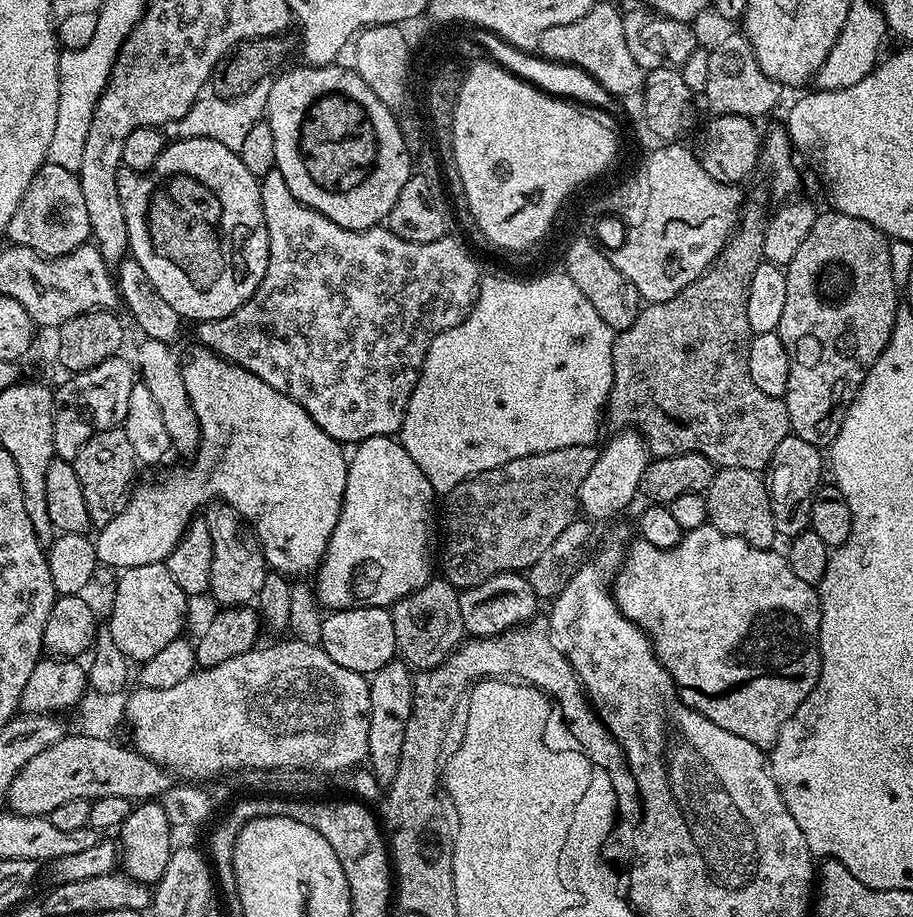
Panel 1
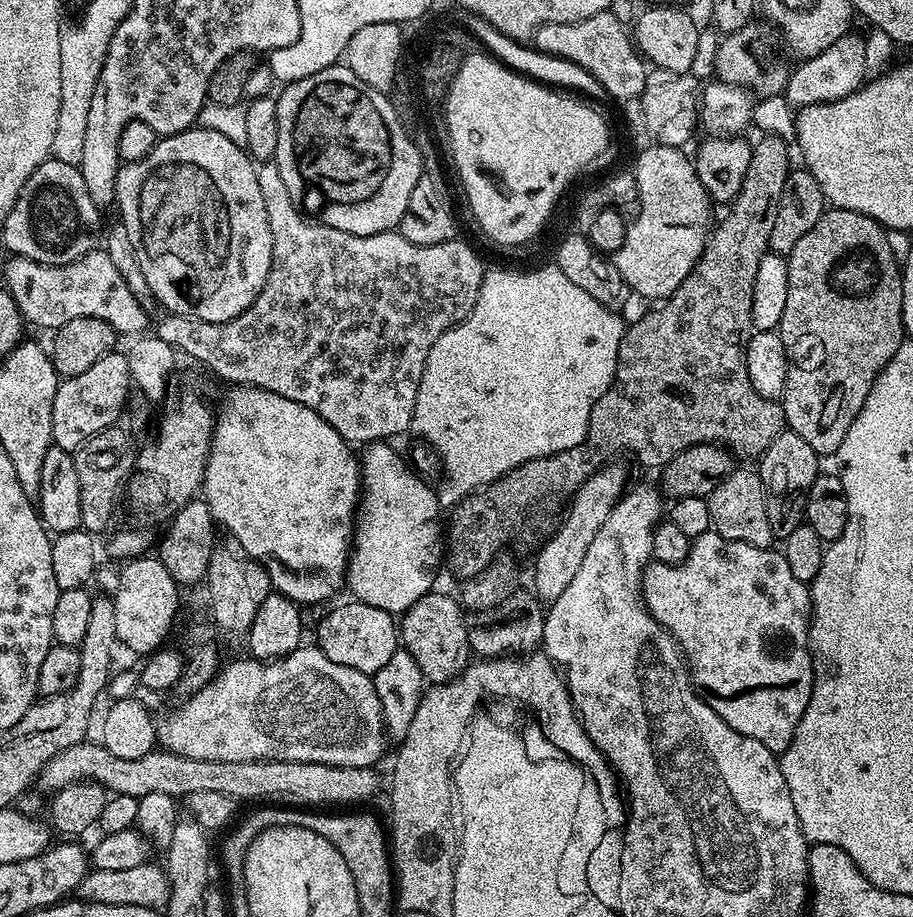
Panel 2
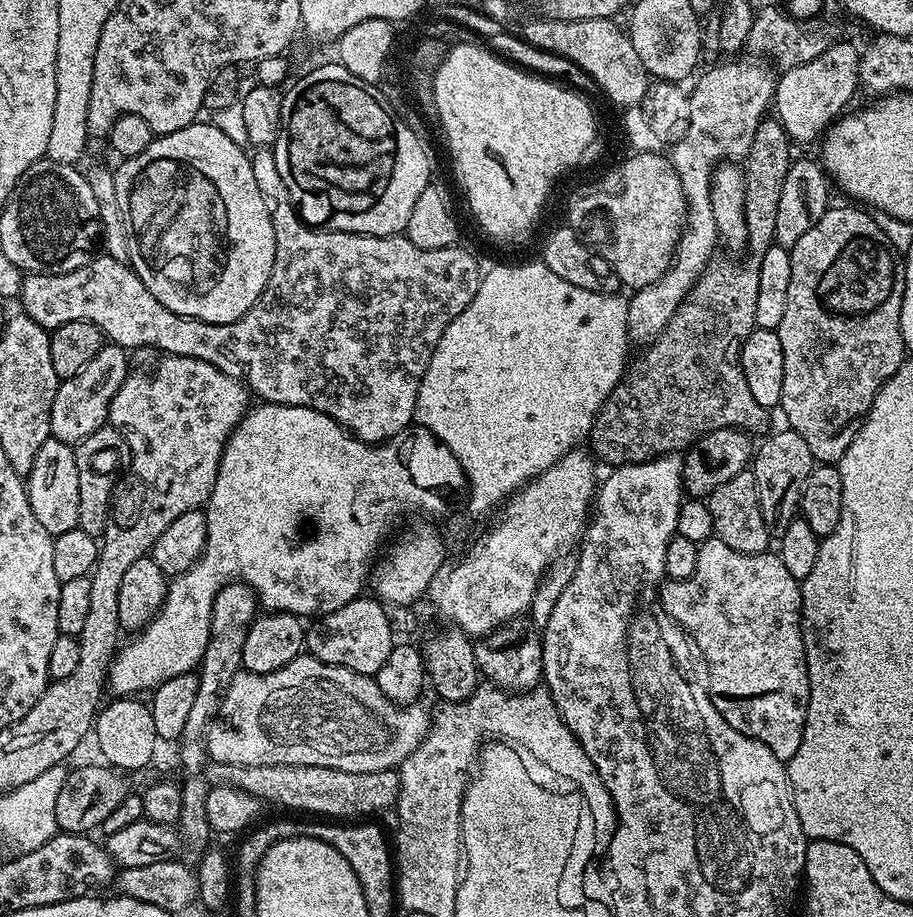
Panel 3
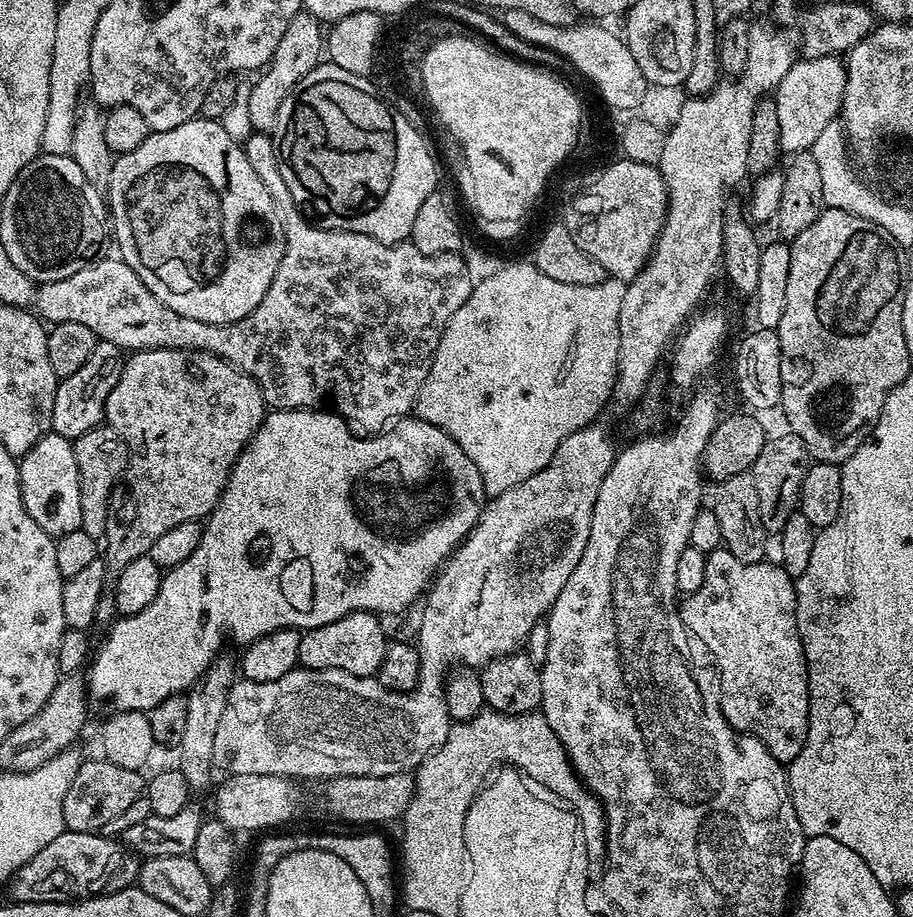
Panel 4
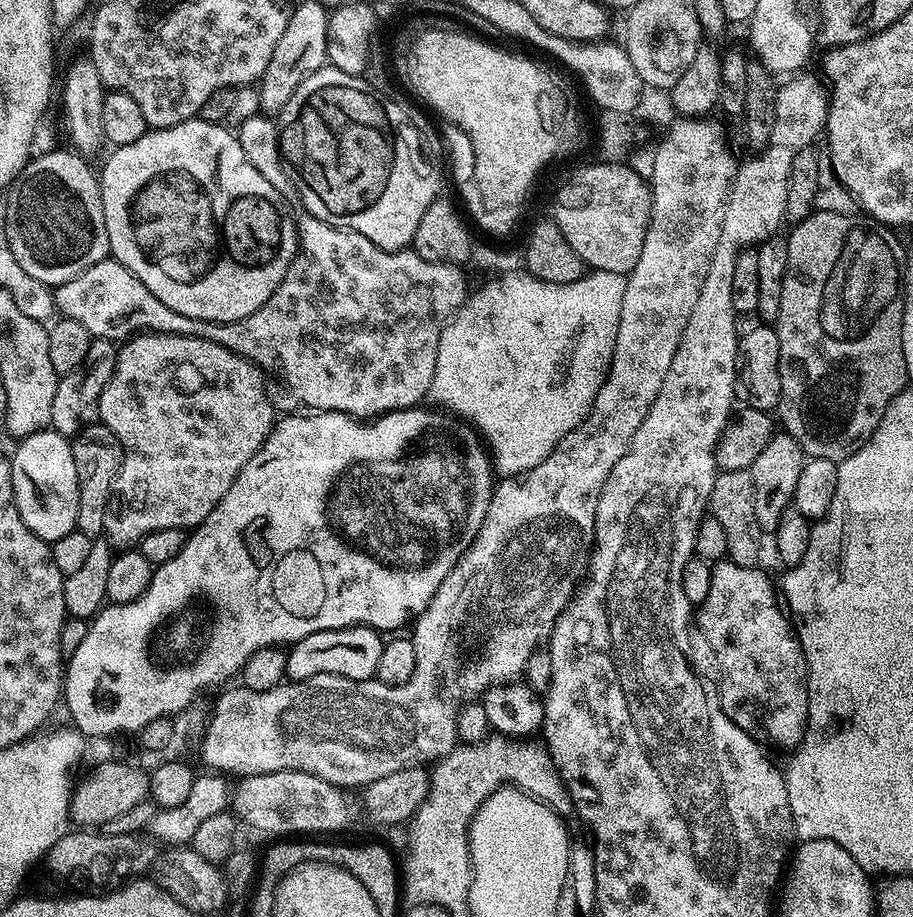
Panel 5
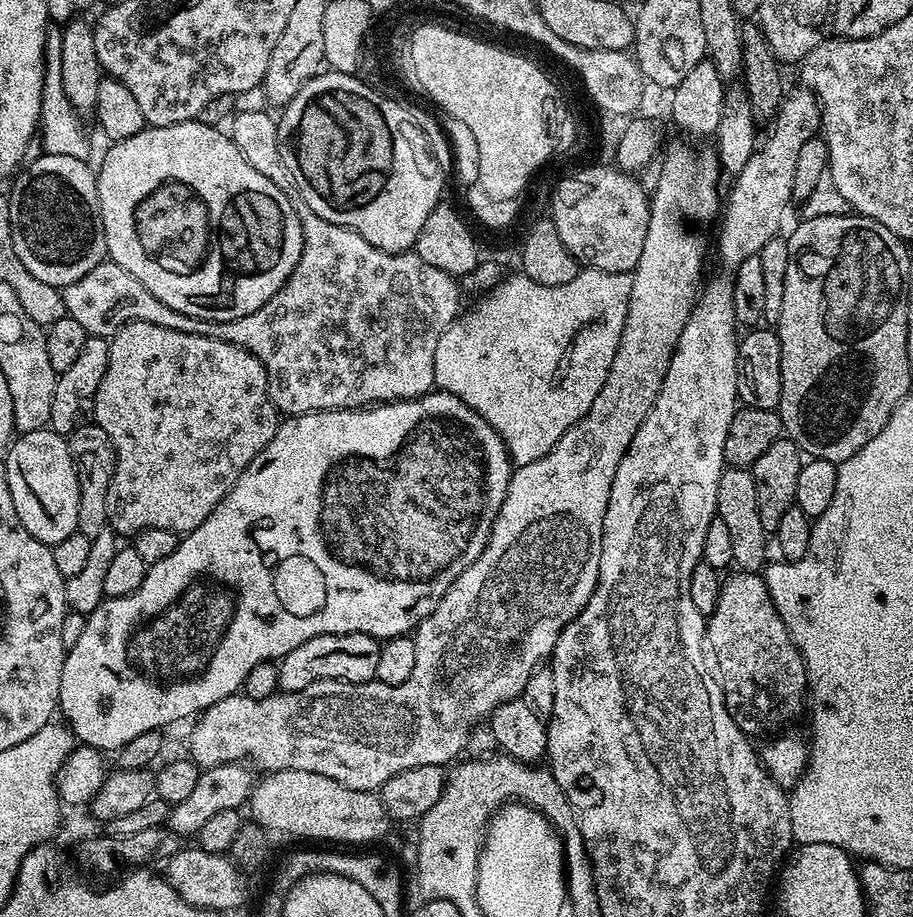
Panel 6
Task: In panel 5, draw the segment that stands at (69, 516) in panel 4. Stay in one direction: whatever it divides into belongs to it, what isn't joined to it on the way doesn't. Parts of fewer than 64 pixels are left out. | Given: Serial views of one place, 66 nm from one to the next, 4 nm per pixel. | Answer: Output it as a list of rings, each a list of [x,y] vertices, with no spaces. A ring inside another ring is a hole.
[[[45,430],[25,436],[17,444],[20,445],[17,446],[16,453],[11,453],[10,463],[14,502],[18,506],[22,522],[26,522],[26,526],[35,536],[49,542],[75,532],[78,522],[78,466],[74,466],[71,439],[57,432]]]

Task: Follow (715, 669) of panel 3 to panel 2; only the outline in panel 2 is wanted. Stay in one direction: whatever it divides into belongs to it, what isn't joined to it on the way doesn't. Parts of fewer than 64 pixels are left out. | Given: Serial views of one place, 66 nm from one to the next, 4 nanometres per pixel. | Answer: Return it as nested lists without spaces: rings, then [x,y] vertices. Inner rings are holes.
[[[715,530],[703,532],[692,540],[692,549],[688,551],[682,563],[657,564],[652,562],[645,567],[642,599],[649,614],[676,640],[676,645],[680,647],[690,669],[696,691],[712,707],[714,714],[718,714],[718,718],[722,718],[722,722],[726,722],[726,726],[738,730],[738,734],[762,742],[762,746],[766,746],[771,752],[783,754],[794,738],[794,730],[810,702],[812,693],[812,651],[808,648],[808,623],[812,620],[812,593],[809,585],[798,582],[798,578],[794,578],[790,566],[786,566],[783,551],[727,540],[718,535]]]

